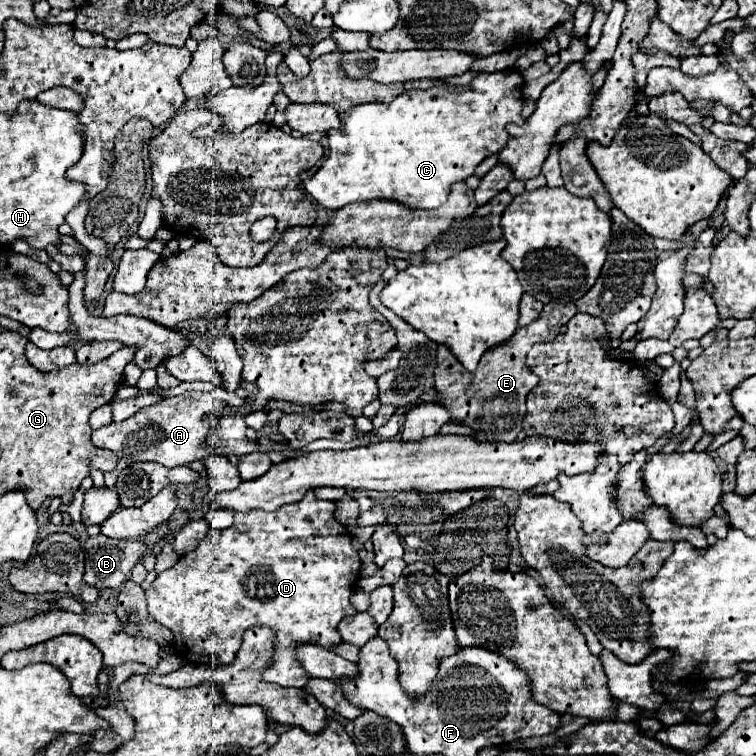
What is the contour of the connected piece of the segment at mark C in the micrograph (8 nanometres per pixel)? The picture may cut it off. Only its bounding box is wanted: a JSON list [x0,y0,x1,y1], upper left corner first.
[305,70,525,210]

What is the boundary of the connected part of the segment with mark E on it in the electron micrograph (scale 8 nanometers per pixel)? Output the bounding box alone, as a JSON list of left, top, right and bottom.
[435,306,571,442]

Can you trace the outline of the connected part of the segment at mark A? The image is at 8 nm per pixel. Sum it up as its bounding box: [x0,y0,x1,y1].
[91,392,211,490]

